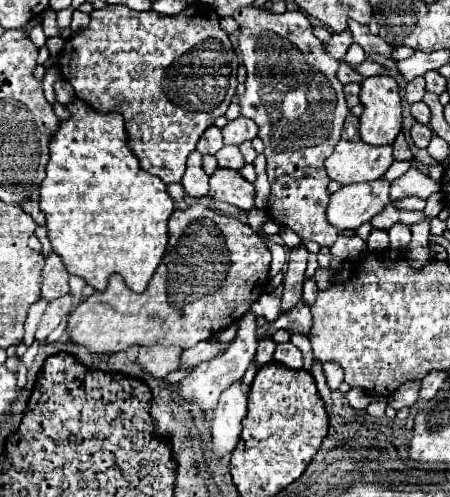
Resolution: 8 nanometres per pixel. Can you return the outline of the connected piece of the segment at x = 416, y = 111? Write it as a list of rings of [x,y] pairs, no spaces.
[[[419,101],[419,103],[415,103],[415,105],[411,105],[411,115],[417,119],[417,121],[421,121],[421,123],[429,123],[429,119],[431,119],[431,111],[429,111],[429,107],[423,103],[423,101]]]

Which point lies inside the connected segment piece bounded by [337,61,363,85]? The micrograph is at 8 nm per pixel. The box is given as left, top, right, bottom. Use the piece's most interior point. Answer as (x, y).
(345, 74)

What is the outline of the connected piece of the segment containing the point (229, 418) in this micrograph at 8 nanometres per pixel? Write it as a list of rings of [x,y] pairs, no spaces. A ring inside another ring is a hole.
[[[237,381],[219,399],[219,405],[213,413],[213,427],[211,427],[211,437],[213,437],[213,459],[225,459],[239,443],[241,439],[241,421],[247,415],[247,395],[241,391],[243,383]]]

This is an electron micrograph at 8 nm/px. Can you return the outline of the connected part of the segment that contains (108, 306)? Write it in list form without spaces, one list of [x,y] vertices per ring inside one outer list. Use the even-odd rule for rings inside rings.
[[[193,203],[189,209],[175,211],[171,215],[167,253],[157,267],[149,289],[145,293],[133,293],[119,275],[111,275],[113,279],[109,279],[109,285],[103,293],[91,295],[71,311],[67,319],[69,339],[87,347],[95,355],[119,353],[131,345],[175,345],[181,349],[193,347],[203,339],[215,337],[251,309],[251,305],[267,289],[269,263],[271,251],[247,223],[225,217],[201,203]]]

